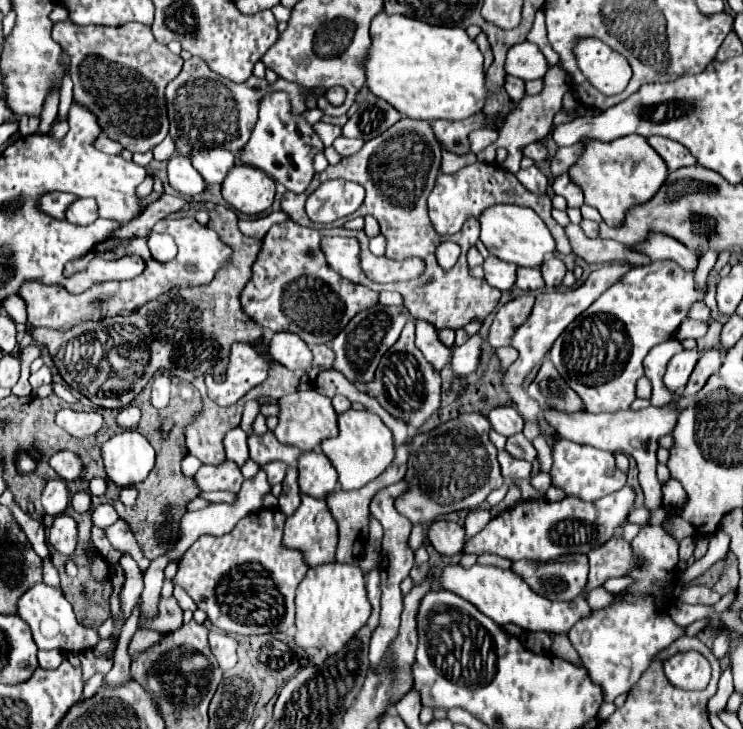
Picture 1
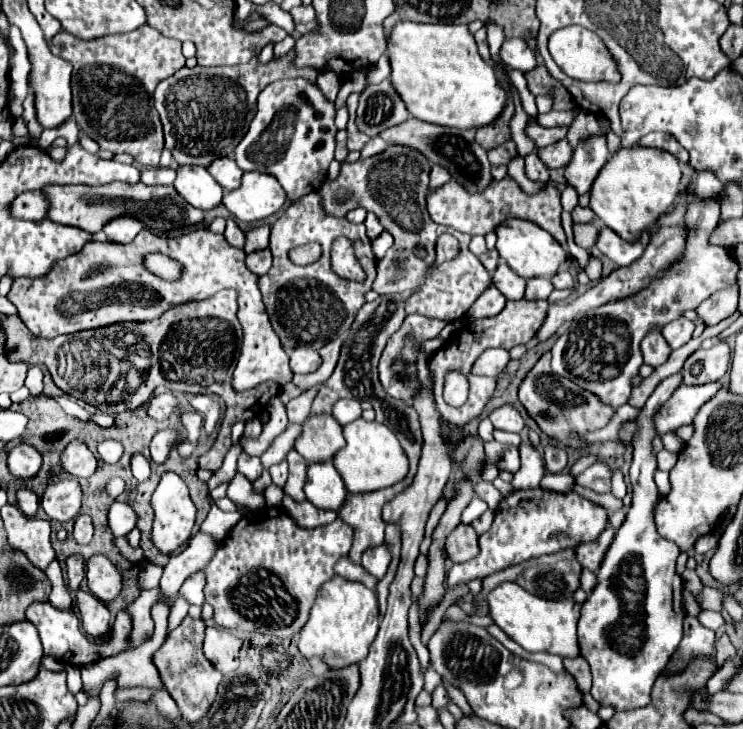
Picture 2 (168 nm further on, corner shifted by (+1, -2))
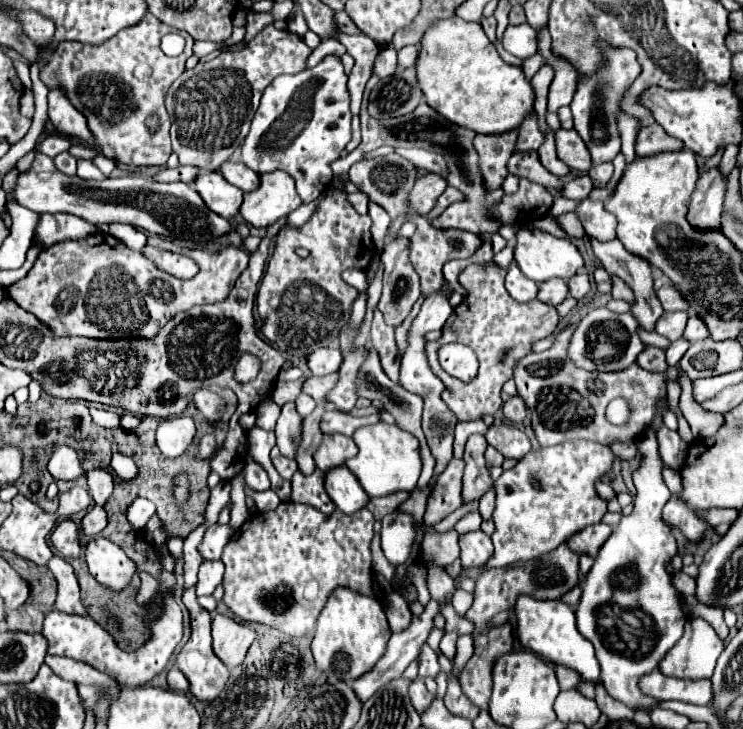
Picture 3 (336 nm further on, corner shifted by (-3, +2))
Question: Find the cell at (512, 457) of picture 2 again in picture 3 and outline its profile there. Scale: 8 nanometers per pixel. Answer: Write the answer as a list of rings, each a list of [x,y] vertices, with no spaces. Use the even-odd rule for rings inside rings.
[[[503,422],[501,426],[491,426],[485,434],[487,442],[495,446],[505,458],[517,458],[521,460],[529,450],[531,442],[525,436],[525,432],[513,424],[513,422]]]

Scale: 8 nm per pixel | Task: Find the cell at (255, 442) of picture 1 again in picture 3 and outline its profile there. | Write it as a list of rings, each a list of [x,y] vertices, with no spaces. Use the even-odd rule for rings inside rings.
[[[247,458],[247,462],[245,462],[245,482],[247,482],[247,486],[253,492],[269,490],[269,476],[267,476],[267,472],[259,464],[255,464],[251,458]]]

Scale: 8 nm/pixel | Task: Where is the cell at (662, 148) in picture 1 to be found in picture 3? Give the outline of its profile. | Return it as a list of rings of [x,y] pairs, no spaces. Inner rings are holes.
[[[659,124],[645,126],[639,130],[637,136],[637,156],[651,156],[651,154],[661,154],[661,152],[677,152],[681,150],[681,140],[671,138],[665,134],[665,130]]]

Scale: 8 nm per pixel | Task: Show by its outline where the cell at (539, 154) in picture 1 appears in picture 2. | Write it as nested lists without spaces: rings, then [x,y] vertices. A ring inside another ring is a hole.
[[[559,140],[557,144],[537,148],[537,156],[547,168],[565,168],[565,164],[569,164],[571,160],[571,146],[567,144],[567,140]]]

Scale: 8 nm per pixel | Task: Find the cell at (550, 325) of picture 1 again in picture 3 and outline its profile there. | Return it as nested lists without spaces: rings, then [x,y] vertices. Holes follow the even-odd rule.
[[[719,166],[705,170],[697,182],[697,190],[693,192],[693,200],[689,204],[687,218],[697,228],[721,228],[721,212],[723,200],[727,192],[727,176],[721,174]]]

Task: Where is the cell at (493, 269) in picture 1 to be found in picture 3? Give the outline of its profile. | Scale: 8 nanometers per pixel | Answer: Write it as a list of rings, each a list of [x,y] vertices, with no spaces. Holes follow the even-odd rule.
[[[515,264],[509,266],[507,278],[505,278],[505,288],[507,288],[509,296],[511,296],[513,300],[521,302],[521,304],[535,300],[535,298],[537,298],[537,292],[539,292],[539,286],[537,286],[533,280],[525,278],[523,272],[521,272]]]

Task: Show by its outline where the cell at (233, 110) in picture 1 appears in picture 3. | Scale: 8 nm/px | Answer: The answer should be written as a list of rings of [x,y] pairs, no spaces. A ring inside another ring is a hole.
[[[267,26],[259,32],[245,50],[235,54],[219,54],[217,58],[185,70],[167,92],[167,112],[171,116],[173,152],[181,164],[191,164],[203,170],[217,170],[243,144],[253,114],[259,108],[263,90],[279,74],[297,74],[305,70],[305,60],[311,48],[289,30]]]

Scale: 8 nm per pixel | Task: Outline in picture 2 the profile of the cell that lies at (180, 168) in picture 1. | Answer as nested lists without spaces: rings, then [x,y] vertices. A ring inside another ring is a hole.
[[[195,164],[179,166],[173,186],[191,206],[201,210],[215,208],[223,196],[223,188],[213,180],[213,176]]]

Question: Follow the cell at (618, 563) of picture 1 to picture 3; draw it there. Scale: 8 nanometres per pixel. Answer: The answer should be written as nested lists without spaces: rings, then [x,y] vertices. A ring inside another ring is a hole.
[[[593,524],[589,528],[583,528],[581,532],[573,534],[569,540],[567,540],[567,546],[573,548],[573,552],[577,554],[589,554],[589,556],[597,556],[599,548],[605,544],[605,540],[611,536],[613,528],[607,526],[607,524]]]

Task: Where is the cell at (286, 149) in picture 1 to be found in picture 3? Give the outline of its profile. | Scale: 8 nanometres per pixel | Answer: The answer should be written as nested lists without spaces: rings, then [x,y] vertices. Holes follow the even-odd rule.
[[[339,56],[323,58],[315,68],[291,76],[277,76],[263,92],[251,130],[241,148],[241,160],[257,174],[285,170],[295,178],[297,194],[307,204],[333,178],[331,162],[351,140],[351,112],[347,74]]]

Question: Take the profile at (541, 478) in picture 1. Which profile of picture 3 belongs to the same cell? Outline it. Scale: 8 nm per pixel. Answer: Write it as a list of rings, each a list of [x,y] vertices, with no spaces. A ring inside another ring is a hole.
[[[617,442],[617,444],[609,444],[611,446],[611,450],[613,452],[617,452],[617,456],[621,458],[621,460],[631,460],[631,458],[635,458],[637,454],[639,454],[639,450],[637,450],[637,446],[631,442],[631,444],[623,444],[623,442]]]

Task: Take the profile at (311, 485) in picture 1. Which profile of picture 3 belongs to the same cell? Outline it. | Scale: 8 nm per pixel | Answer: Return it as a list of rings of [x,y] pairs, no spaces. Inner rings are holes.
[[[347,466],[331,468],[327,472],[325,490],[343,514],[353,514],[365,508],[365,504],[369,502],[367,492],[361,488],[359,480],[353,476],[353,472]]]

